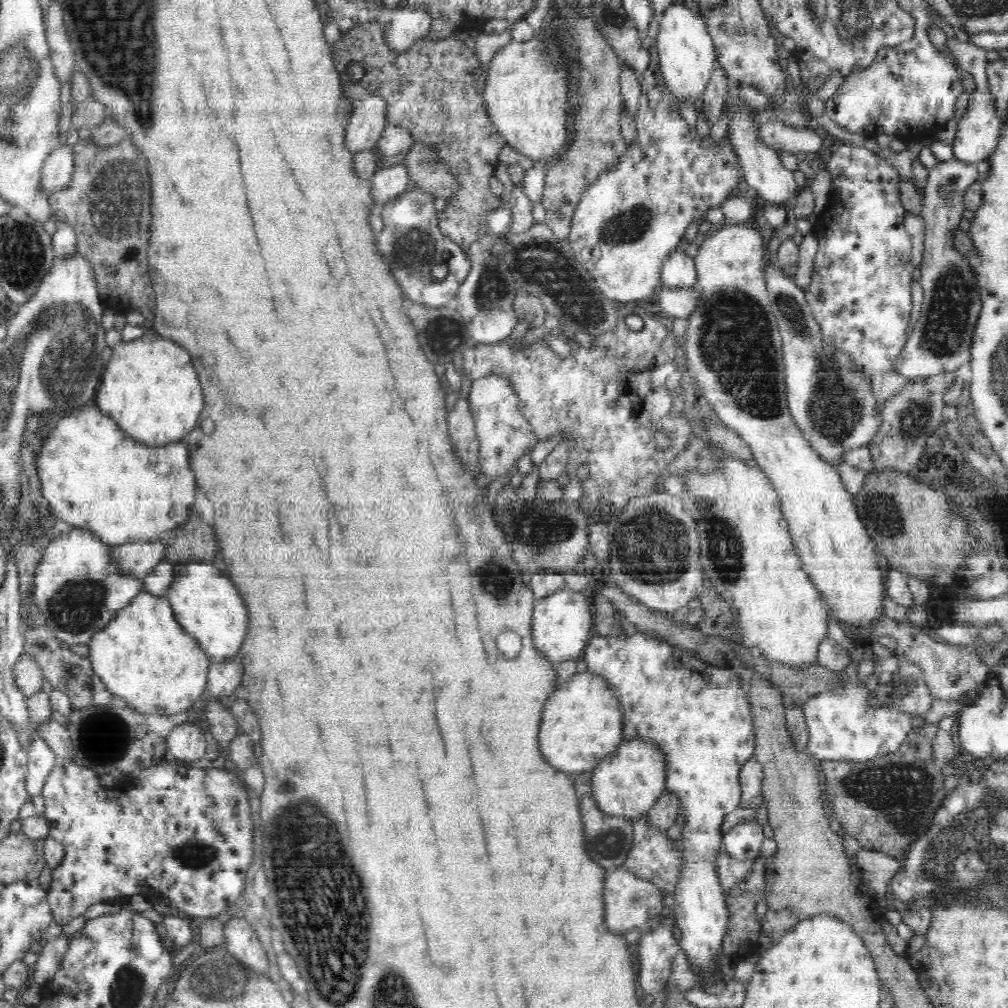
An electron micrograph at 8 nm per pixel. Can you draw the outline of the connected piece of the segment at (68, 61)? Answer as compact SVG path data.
M47 28L46 33L56 76L60 79L60 82L71 82L76 70L75 52L66 34L66 29Z

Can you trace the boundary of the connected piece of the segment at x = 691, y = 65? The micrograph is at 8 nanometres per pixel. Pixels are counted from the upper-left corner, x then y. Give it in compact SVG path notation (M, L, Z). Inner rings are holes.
M678 4L668 6L660 24L662 26L659 26L655 45L658 48L659 70L664 78L664 84L677 99L689 98L696 101L703 96L717 60L716 47L711 33L707 31L706 20L694 14L690 6L686 8Z

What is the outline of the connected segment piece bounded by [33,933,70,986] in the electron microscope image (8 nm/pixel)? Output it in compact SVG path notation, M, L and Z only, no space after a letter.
M64 933L43 946L34 966L33 976L36 982L48 986L51 978L60 970L60 964L62 964L62 958L66 956L68 946L70 946L70 936Z

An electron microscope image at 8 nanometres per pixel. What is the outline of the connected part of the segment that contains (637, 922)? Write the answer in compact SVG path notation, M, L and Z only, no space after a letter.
M626 865L613 869L605 878L604 904L607 906L606 925L610 931L620 935L628 932L630 928L636 928L648 922L650 918L662 913L663 891L652 881L636 875L632 869Z

